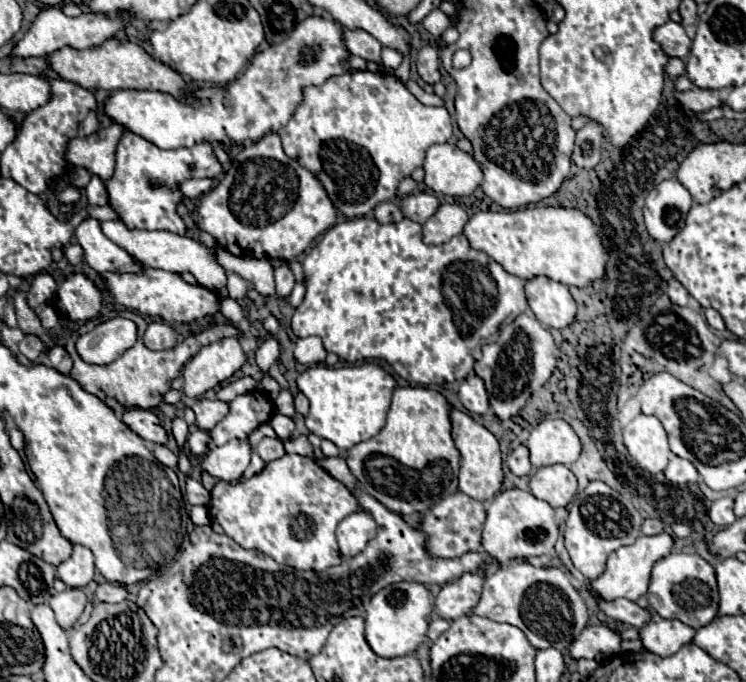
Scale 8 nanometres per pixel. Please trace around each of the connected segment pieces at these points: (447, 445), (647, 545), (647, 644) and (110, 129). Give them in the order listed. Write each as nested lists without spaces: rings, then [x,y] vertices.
[[[396,387],[388,421],[378,435],[340,453],[364,491],[398,515],[422,513],[458,489],[460,455],[452,441],[448,399],[426,387]]]
[[[660,533],[660,535],[652,535],[652,537],[646,537],[646,535],[640,535],[636,539],[634,545],[628,545],[628,547],[620,547],[618,551],[614,551],[608,561],[606,561],[606,571],[592,579],[590,585],[588,585],[588,591],[596,597],[596,599],[630,599],[630,601],[636,601],[638,597],[642,597],[648,589],[648,583],[650,583],[650,571],[652,571],[652,565],[666,557],[670,551],[672,551],[672,537],[668,533]]]
[[[656,619],[642,627],[638,633],[644,649],[660,657],[674,655],[682,645],[690,643],[696,635],[696,631],[690,625],[678,619]]]
[[[110,123],[90,137],[74,137],[66,145],[66,163],[70,167],[86,167],[102,179],[110,179],[114,171],[114,151],[124,127]]]

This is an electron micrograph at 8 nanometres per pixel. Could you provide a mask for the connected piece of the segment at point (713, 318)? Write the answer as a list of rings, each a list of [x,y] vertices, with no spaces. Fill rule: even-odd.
[[[708,307],[708,309],[704,309],[704,315],[706,315],[706,321],[708,321],[710,327],[714,327],[718,331],[724,331],[724,321],[722,321],[722,317],[720,317],[718,311],[714,311],[712,307]]]

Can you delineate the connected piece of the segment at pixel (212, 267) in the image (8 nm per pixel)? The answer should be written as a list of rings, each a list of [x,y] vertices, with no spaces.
[[[102,221],[100,227],[110,241],[126,249],[132,257],[140,259],[144,265],[174,273],[192,273],[202,287],[214,291],[220,299],[228,297],[228,287],[226,287],[228,275],[226,271],[222,271],[220,263],[214,263],[214,247],[206,247],[200,241],[194,241],[190,237],[180,237],[170,231],[128,231],[122,221]]]

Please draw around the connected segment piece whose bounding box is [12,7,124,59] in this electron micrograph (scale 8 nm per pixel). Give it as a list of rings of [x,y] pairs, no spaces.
[[[46,7],[38,13],[36,21],[30,25],[26,35],[14,45],[12,55],[26,59],[26,57],[44,57],[50,55],[62,47],[74,47],[74,49],[88,49],[94,45],[100,45],[102,41],[114,37],[124,27],[124,15],[98,15],[98,13],[82,13],[80,17],[66,17],[60,7]]]

